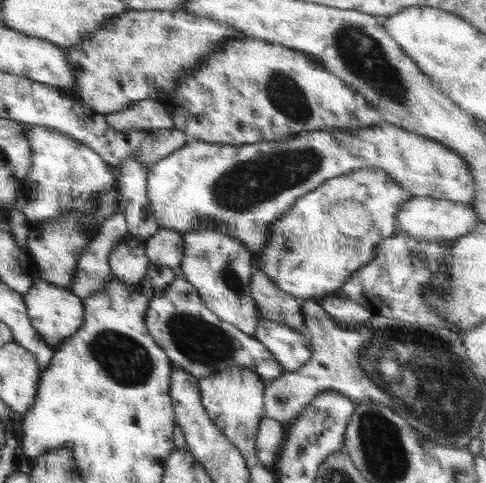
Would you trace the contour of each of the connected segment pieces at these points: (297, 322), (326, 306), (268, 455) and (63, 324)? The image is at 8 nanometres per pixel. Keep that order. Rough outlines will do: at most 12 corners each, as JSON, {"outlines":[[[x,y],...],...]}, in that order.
{"outlines":[[[255,267],[249,285],[260,319],[307,335],[298,298]],[[336,293],[318,304],[345,329],[373,318],[366,307]],[[260,421],[256,440],[258,461],[276,466],[283,447],[282,423]],[[38,278],[22,297],[52,347],[84,322],[83,300]]]}

